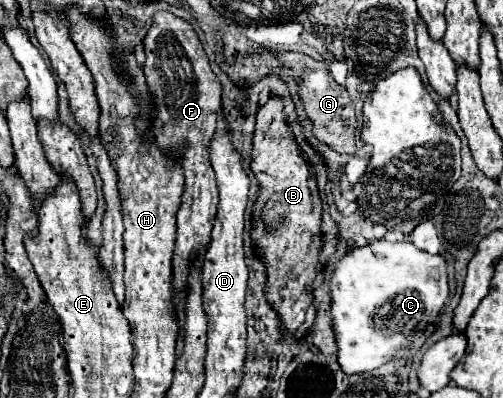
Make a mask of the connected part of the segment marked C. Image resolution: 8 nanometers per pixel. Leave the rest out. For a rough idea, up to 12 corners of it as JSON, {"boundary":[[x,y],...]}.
{"boundary":[[354,248],[330,280],[338,362],[370,372],[438,318],[446,258]]}

